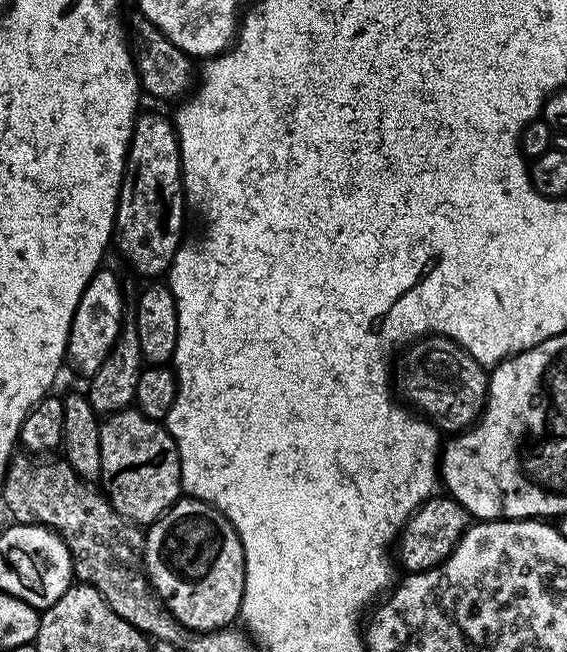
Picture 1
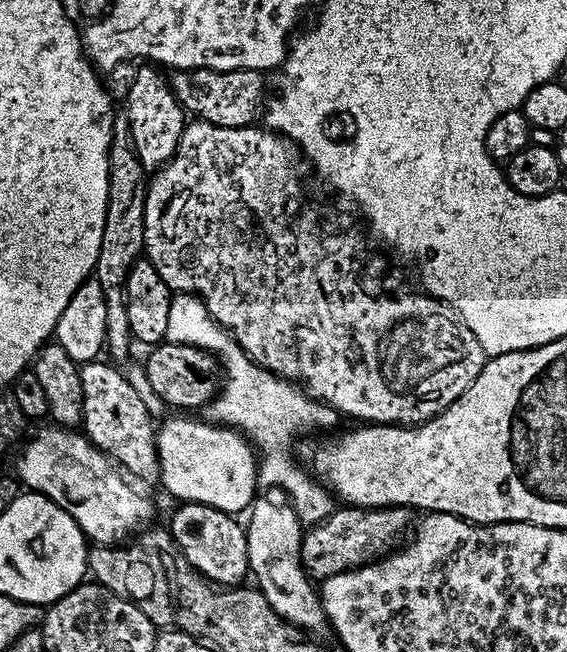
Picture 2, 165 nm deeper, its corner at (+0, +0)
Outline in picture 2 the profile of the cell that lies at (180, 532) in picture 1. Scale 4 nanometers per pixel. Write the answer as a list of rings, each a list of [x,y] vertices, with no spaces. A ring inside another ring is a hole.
[[[184,502],[179,507],[172,516],[170,531],[186,562],[217,586],[239,585],[243,581],[240,579],[249,575],[245,525],[241,521],[239,524],[235,515],[205,504]]]

